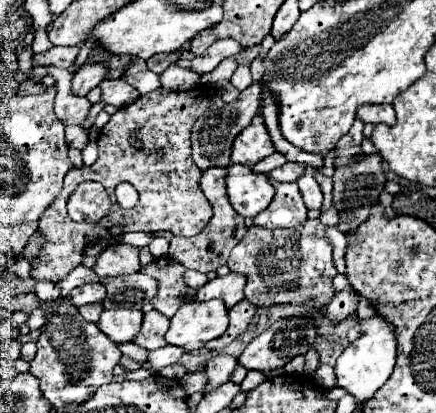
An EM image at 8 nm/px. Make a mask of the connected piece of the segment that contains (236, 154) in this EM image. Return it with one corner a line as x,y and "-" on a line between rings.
257,114
257,118
253,118
253,122
235,138
233,150
231,150
231,162
255,166
259,160
263,160
273,152
275,152
275,146
269,138
265,120
261,114

